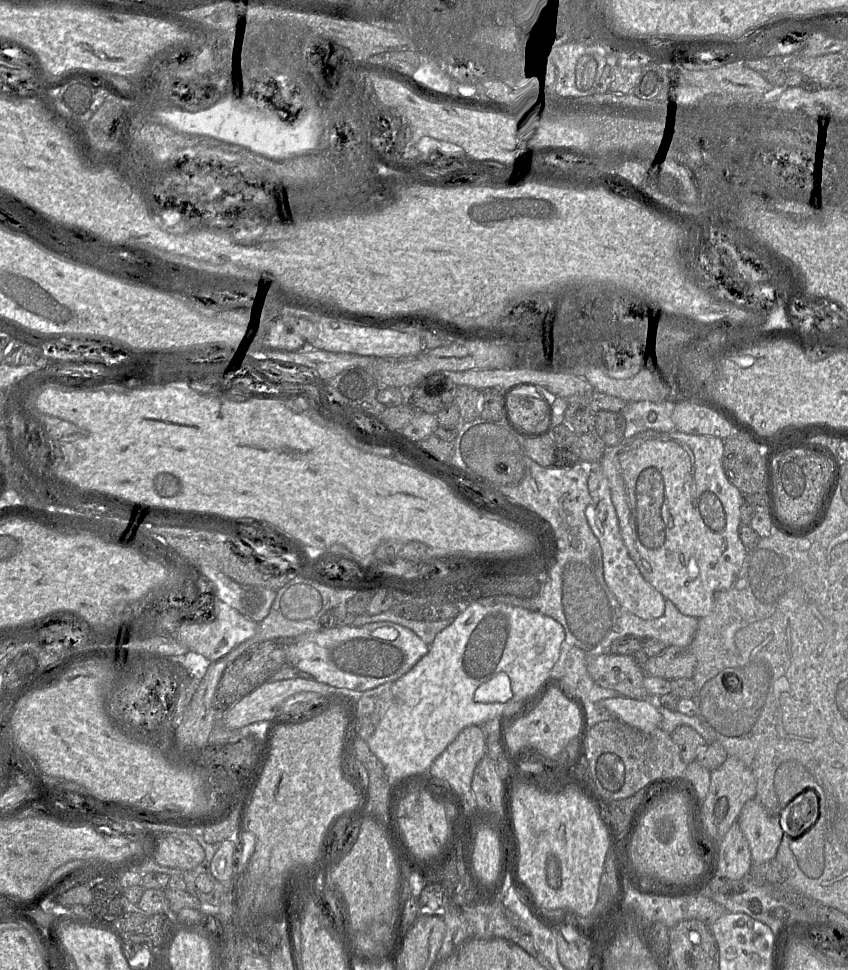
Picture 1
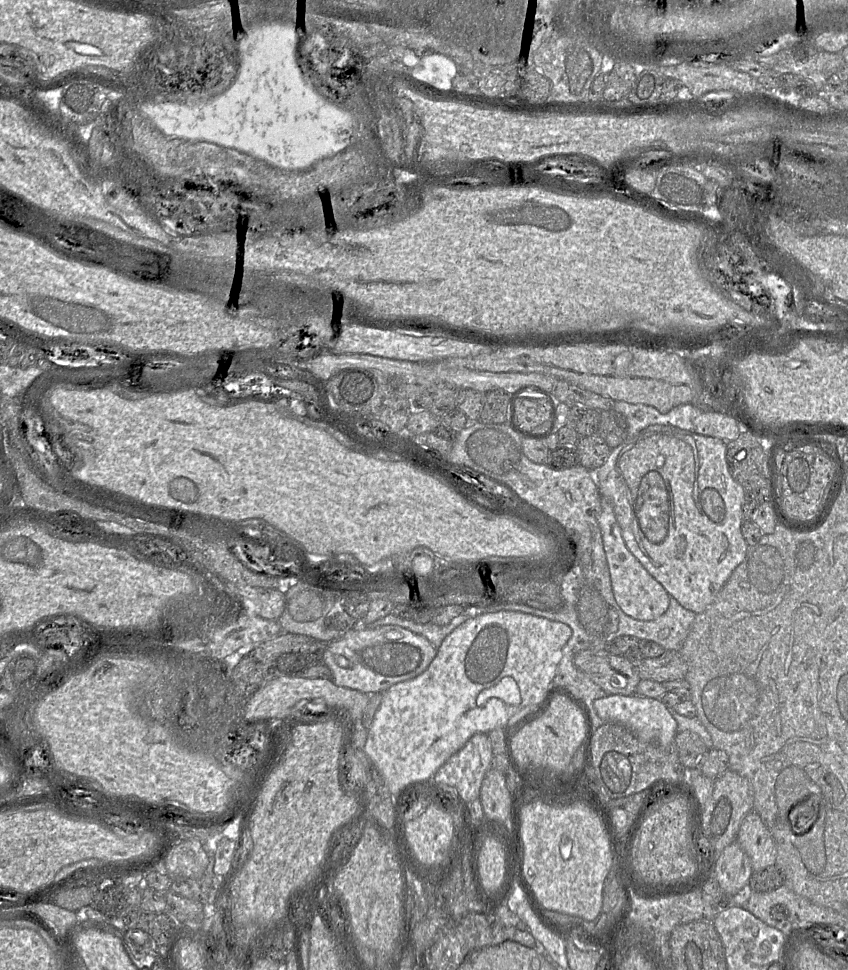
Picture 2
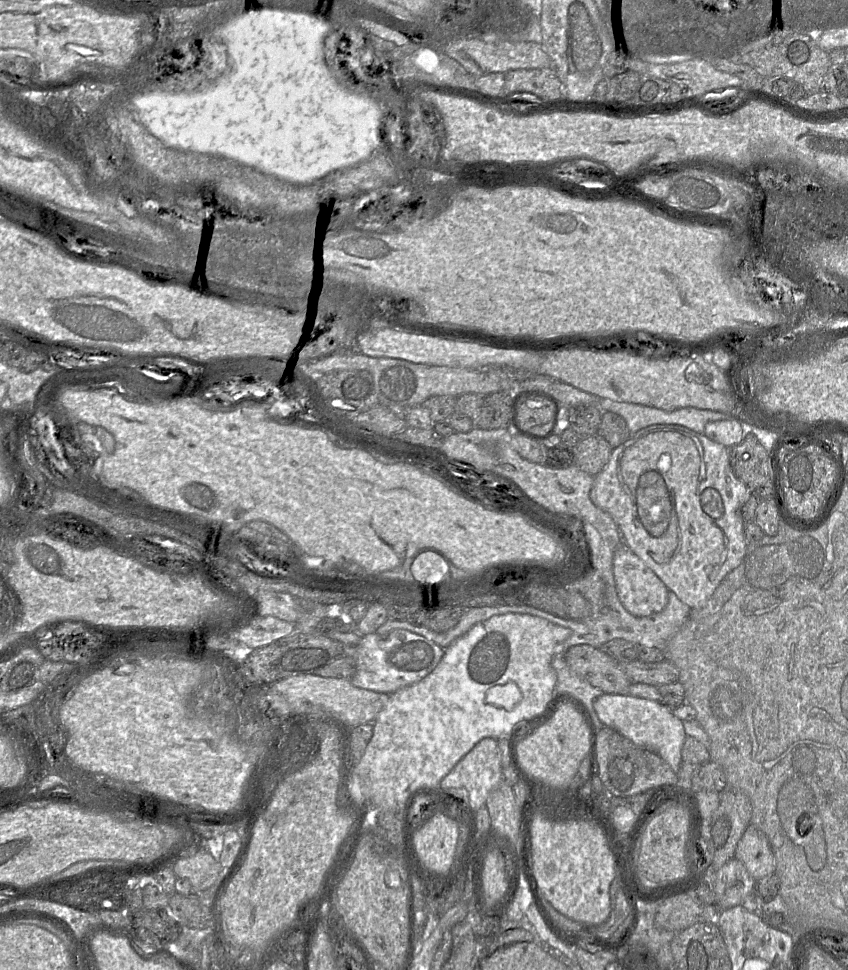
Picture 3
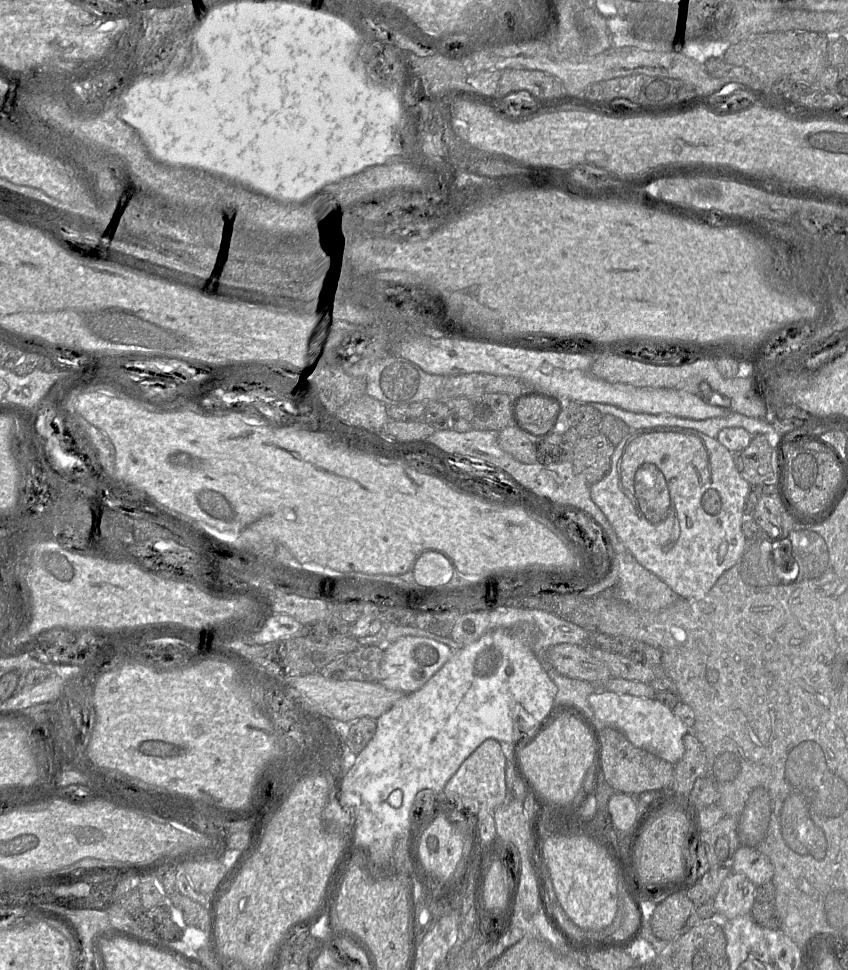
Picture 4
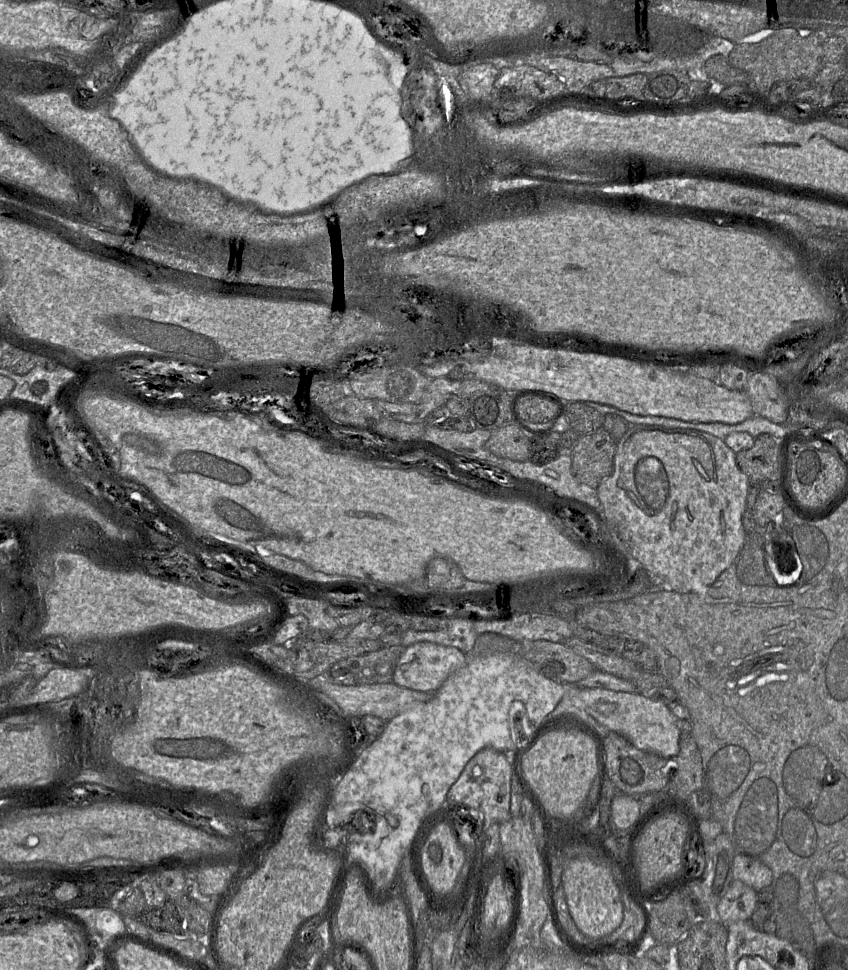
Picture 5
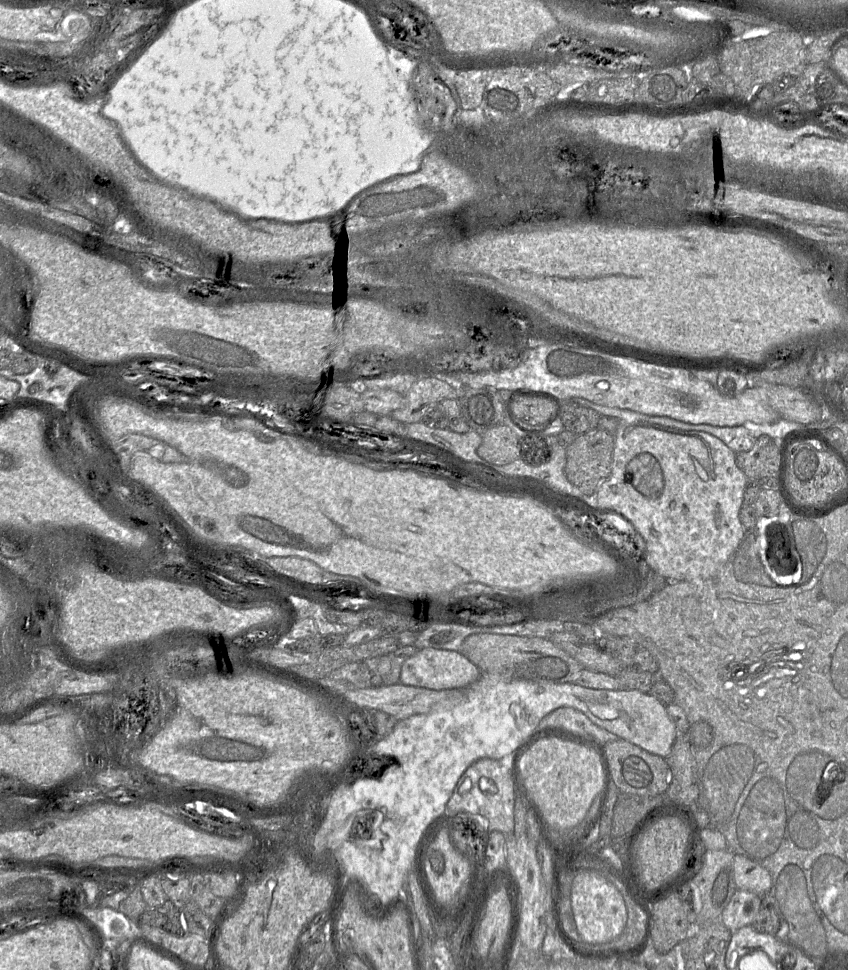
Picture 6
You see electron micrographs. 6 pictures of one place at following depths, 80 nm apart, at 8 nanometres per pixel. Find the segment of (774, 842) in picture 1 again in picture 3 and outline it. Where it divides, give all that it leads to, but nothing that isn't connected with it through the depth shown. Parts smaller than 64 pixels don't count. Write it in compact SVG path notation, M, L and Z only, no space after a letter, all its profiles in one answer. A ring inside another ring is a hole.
M751 824L738 842L734 857L744 864L754 880L775 873L775 856L769 840Z

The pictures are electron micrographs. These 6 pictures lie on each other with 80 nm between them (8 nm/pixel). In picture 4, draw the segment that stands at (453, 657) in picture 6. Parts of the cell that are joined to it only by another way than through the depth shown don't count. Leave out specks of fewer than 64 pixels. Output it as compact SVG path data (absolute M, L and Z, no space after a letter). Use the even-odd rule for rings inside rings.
M418 636L401 637L384 647L377 682L388 689L403 693L412 693L422 688L454 653L454 650L444 643Z

